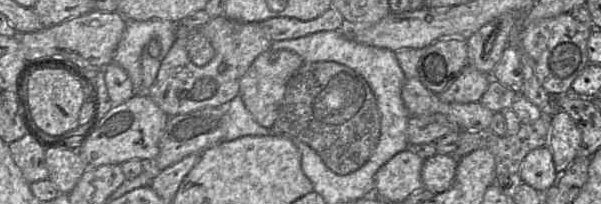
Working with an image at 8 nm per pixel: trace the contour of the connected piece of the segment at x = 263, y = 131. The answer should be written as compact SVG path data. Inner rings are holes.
M239 95L227 103L227 108L229 112L229 126L222 139L224 141L232 141L248 135L267 136L280 134L275 128L266 128L258 124L246 109Z

